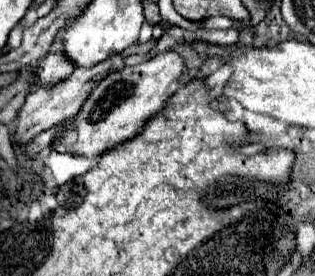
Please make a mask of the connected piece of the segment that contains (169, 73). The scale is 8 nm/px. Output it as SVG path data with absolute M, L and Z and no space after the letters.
M175 50L155 54L137 66L125 66L119 72L111 72L89 94L81 112L75 116L75 128L67 130L51 144L51 148L79 156L99 156L113 146L121 146L123 142L135 138L135 134L143 130L145 120L153 118L153 114L159 114L159 108L167 106L171 94L177 92L183 72L185 60Z

